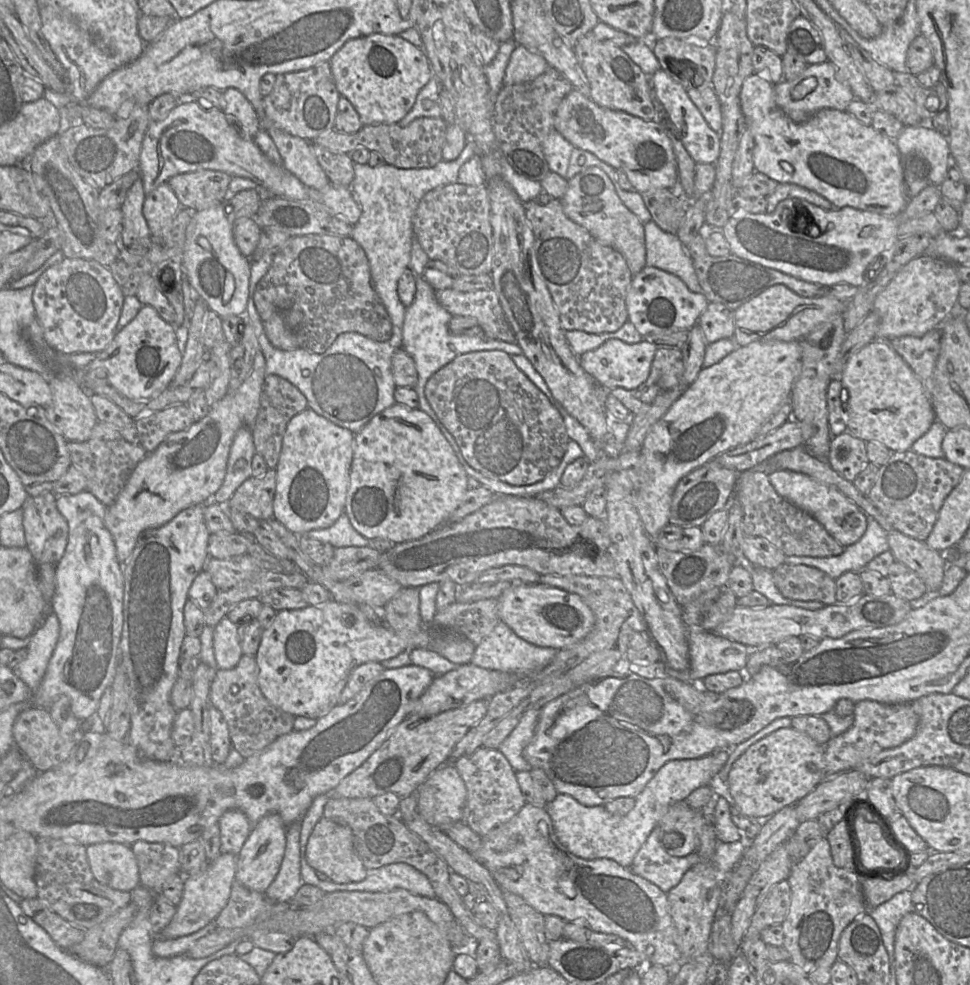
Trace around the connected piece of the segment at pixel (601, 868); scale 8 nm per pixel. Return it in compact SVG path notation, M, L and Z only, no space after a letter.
M525 803L509 821L494 827L481 837L481 845L473 856L489 871L502 890L520 896L542 915L555 915L569 923L583 923L595 932L615 934L643 953L646 965L656 964L675 969L682 962L676 944L676 929L669 913L667 894L613 860L587 860L572 854L559 841L552 819L545 808Z

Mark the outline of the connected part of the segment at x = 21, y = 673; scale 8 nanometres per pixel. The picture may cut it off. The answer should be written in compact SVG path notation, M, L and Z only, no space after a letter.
M53 611L45 616L31 637L17 638L2 635L1 648L9 648L13 651L28 648L27 657L12 670L32 692L39 688L43 680L59 635L60 623Z

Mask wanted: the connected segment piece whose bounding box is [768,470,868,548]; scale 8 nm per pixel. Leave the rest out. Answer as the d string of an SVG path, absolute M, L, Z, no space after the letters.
M777 470L768 475L775 491L785 500L815 518L843 547L857 543L867 530L867 515L836 488L793 471Z

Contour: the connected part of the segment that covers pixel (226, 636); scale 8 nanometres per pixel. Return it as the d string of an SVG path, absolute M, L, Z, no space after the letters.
M227 617L214 627L213 648L218 668L222 670L234 668L243 655L238 626Z

